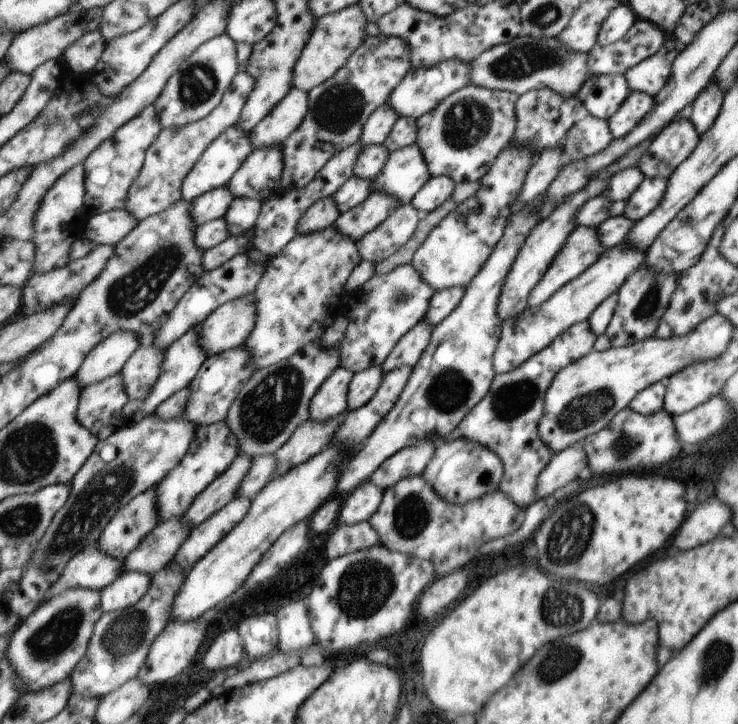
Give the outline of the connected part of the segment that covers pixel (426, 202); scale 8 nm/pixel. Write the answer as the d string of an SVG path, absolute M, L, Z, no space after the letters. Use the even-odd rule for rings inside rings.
M430 176L415 192L409 203L421 215L431 212L450 198L454 192L454 183L448 176Z

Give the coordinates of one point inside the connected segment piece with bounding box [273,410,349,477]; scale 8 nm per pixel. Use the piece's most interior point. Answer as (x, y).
(309, 438)

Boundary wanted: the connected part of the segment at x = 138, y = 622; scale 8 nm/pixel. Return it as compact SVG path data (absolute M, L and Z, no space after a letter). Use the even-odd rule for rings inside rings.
M168 565L151 575L151 588L137 604L125 610L104 612L95 627L85 658L70 676L74 682L74 694L81 694L83 698L101 698L138 676L150 655L151 645L173 620L175 598L186 580L181 569Z

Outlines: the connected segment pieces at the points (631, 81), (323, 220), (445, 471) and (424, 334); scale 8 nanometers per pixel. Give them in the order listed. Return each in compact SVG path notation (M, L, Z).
M667 36L653 56L624 72L630 90L652 97L657 95L666 86L673 72L674 60L684 46L673 36Z
M331 195L325 196L325 198L314 202L299 218L296 234L311 234L311 232L323 230L323 228L334 224L334 220L338 216L339 212L331 200Z
M452 440L436 446L420 475L447 504L467 504L489 492L495 492L505 466L491 449L470 440Z
M419 322L411 327L401 339L398 340L397 346L387 356L385 362L380 364L383 373L399 368L402 366L413 366L422 352L426 350L427 344L430 343L431 332L434 327L427 322Z

